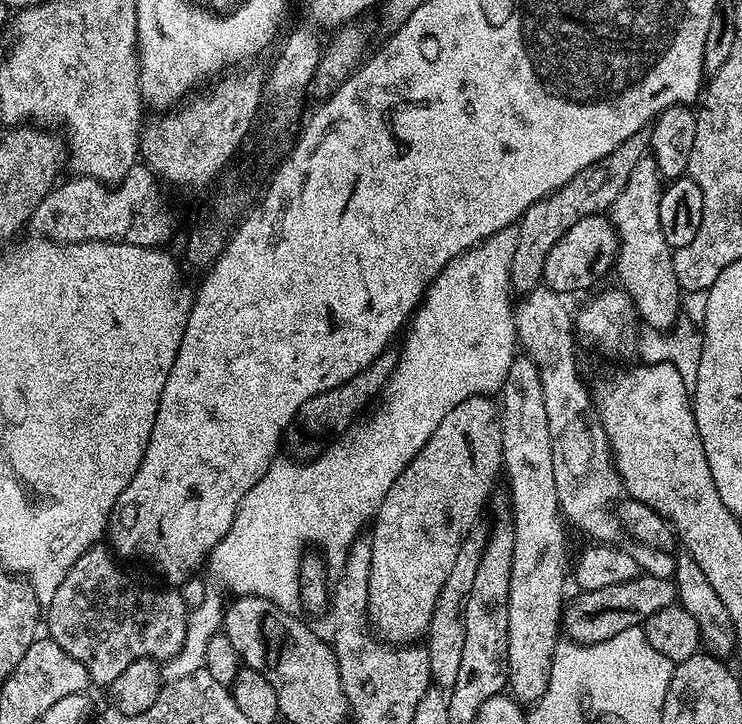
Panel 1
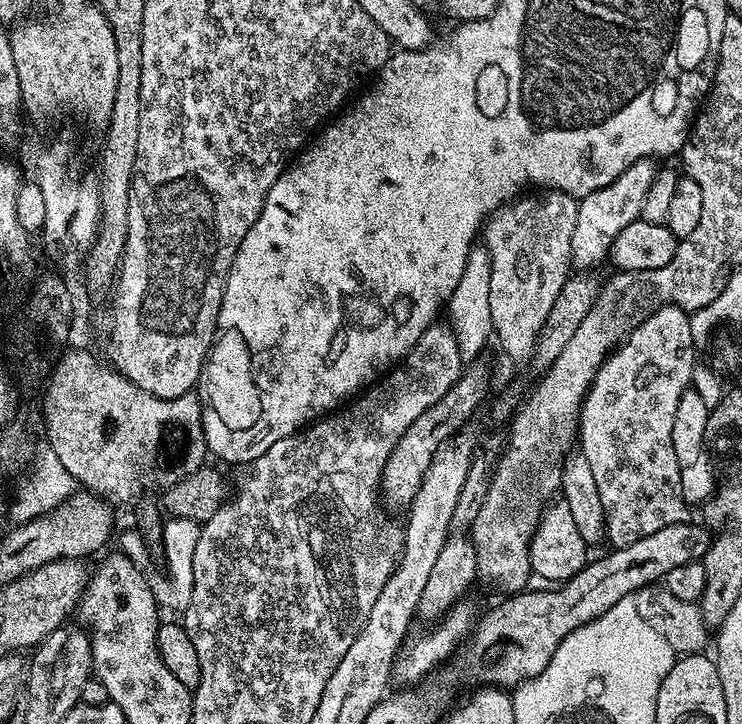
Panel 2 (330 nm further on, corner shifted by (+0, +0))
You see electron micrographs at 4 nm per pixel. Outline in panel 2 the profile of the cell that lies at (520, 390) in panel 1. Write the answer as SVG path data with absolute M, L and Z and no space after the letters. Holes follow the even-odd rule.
M651 159L639 160L630 165L610 186L602 186L586 194L578 203L578 219L574 222L574 238L570 241L572 267L576 270L596 270L600 263L609 259L614 238L630 222L640 219L642 202L646 202L646 190L654 182L658 168Z

